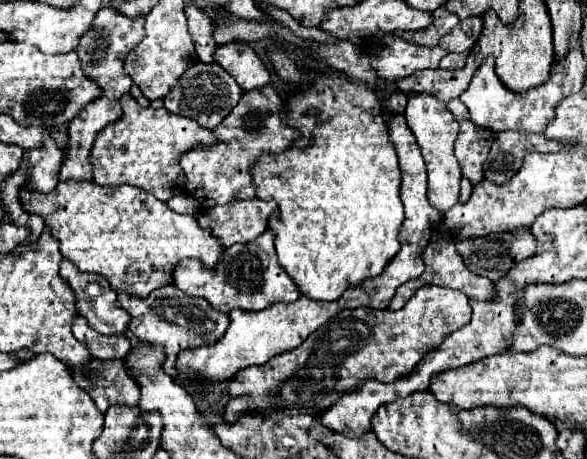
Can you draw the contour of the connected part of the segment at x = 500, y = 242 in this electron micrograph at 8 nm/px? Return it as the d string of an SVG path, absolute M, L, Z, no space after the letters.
M513 231L465 239L457 243L457 253L469 271L495 281L515 263L531 257L535 245L535 237L529 231Z

